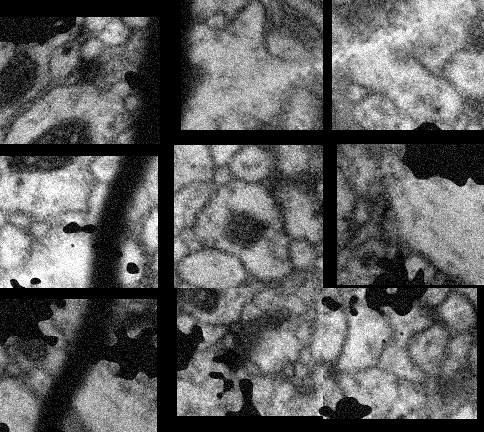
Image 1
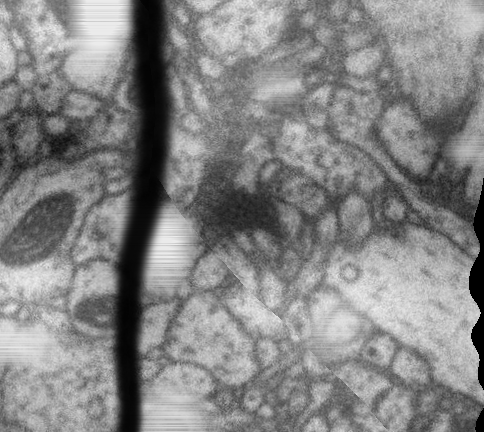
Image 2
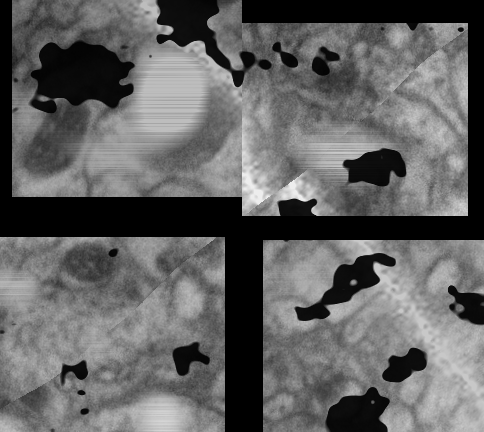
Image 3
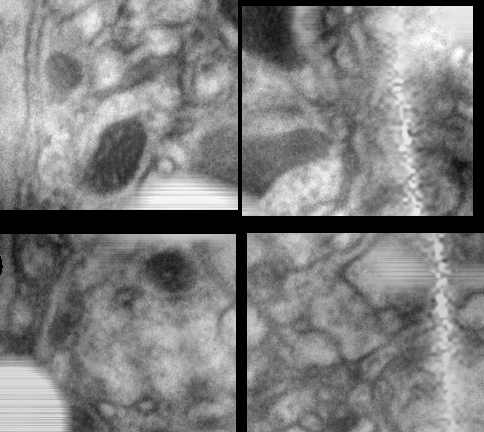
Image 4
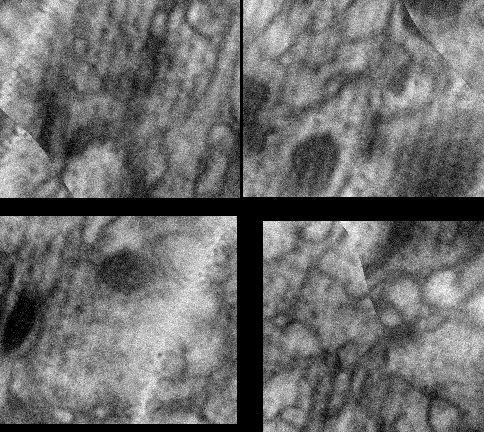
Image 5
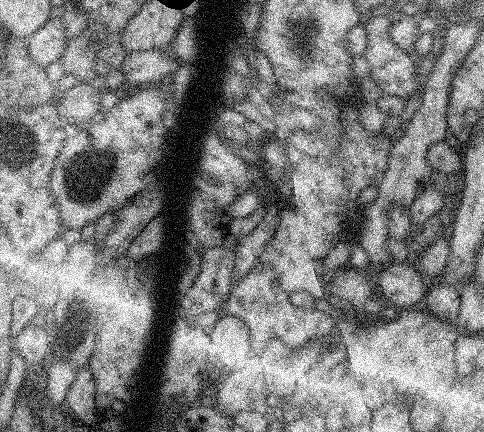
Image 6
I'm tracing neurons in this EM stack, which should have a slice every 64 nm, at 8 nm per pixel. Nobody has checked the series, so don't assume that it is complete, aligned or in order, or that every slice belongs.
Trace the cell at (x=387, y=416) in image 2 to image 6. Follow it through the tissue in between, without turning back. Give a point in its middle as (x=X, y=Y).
(x=471, y=353)

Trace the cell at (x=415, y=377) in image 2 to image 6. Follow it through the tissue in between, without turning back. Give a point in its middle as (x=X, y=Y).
(x=475, y=300)

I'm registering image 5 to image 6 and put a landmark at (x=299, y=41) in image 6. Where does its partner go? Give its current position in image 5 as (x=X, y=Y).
(x=116, y=30)

